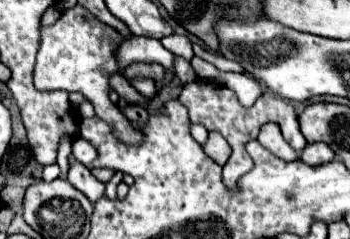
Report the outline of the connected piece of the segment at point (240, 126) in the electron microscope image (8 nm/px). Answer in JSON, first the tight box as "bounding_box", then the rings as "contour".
{"bounding_box":[178,79,306,189],"contour":[[[198,79],[190,85],[184,85],[178,101],[188,109],[190,113],[190,121],[192,123],[200,123],[204,125],[208,131],[218,131],[224,135],[224,139],[230,143],[232,147],[232,155],[224,167],[224,181],[226,181],[226,187],[228,189],[236,189],[236,183],[238,183],[238,177],[242,177],[244,173],[248,173],[252,169],[252,163],[244,163],[244,145],[242,143],[248,143],[250,139],[256,139],[258,137],[258,131],[264,123],[268,121],[274,121],[280,125],[282,129],[282,135],[286,137],[286,141],[290,141],[290,147],[300,153],[304,147],[306,147],[306,139],[304,135],[300,133],[300,127],[298,127],[298,119],[296,119],[296,113],[292,109],[290,103],[286,103],[284,99],[272,95],[272,93],[264,93],[262,97],[256,99],[256,103],[252,107],[242,107],[240,101],[236,99],[236,93],[230,91],[228,87],[224,85],[214,85],[210,81],[204,81],[204,79]]]}

